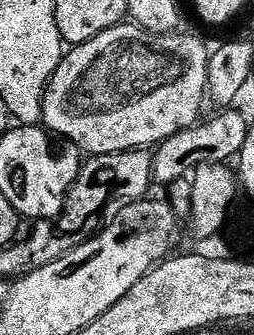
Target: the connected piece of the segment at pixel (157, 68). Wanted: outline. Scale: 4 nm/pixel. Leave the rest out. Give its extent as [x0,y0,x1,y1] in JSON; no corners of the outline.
[41,21,210,156]

